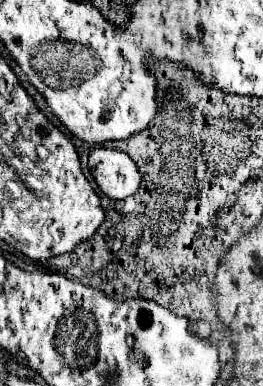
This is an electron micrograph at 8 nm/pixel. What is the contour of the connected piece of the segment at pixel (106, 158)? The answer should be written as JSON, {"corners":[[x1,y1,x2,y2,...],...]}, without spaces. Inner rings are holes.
{"corners":[[96,147,88,157,94,181,110,199,126,199,136,193,142,175,136,163,116,149]]}

